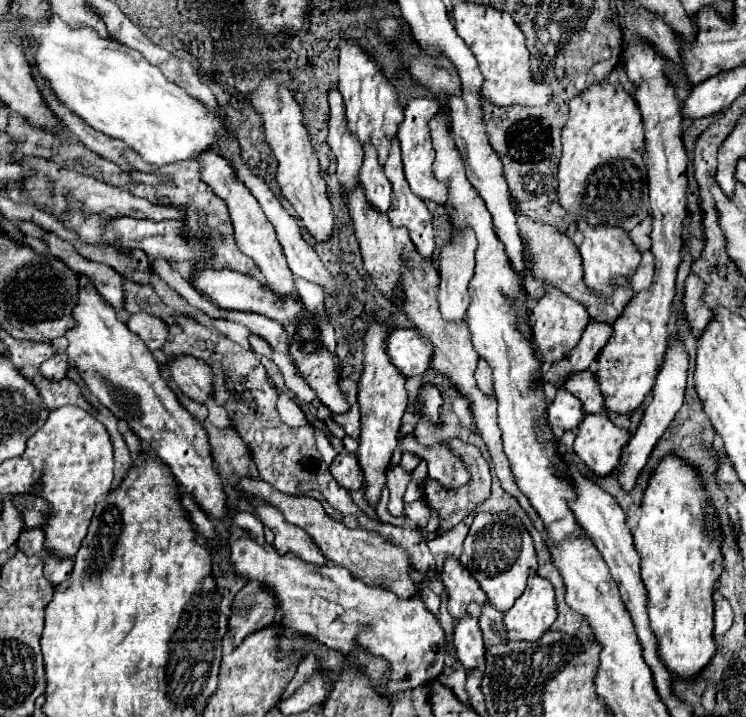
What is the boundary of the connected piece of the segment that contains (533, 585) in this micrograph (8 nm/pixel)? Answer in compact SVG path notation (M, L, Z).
M530 576L526 590L504 614L504 640L540 640L540 636L558 618L554 588L540 576Z

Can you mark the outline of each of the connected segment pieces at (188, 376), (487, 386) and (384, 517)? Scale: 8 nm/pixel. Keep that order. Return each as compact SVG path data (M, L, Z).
M180 356L168 364L168 372L178 388L194 402L204 404L214 392L212 372L204 360L194 356Z
M478 360L478 370L476 370L476 382L478 382L478 388L484 392L484 394L492 394L492 368L486 364L486 360Z
M385 486L382 490L380 501L376 507L376 512L378 514L378 517L380 521L383 523L392 524L392 525L399 526L399 527L404 527L406 523L405 517L395 518L389 513L387 509L389 497L390 497L389 490Z

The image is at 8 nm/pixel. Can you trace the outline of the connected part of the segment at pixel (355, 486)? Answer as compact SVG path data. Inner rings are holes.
M338 454L330 466L330 472L334 476L334 480L338 480L338 484L346 490L360 490L364 484L364 476L362 476L362 468L358 464L356 454Z

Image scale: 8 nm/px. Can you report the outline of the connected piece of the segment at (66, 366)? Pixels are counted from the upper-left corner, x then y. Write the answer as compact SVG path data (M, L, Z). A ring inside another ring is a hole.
M56 354L56 356L48 358L40 370L50 380L62 380L62 378L66 378L66 374L70 370L70 360L64 354Z

